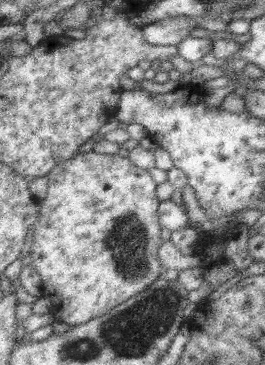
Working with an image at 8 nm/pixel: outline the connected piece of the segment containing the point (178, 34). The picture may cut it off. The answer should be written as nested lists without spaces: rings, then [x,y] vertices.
[[[174,17],[147,25],[142,31],[149,44],[178,45],[184,38],[189,37],[191,30],[197,27],[201,28],[190,17]]]

